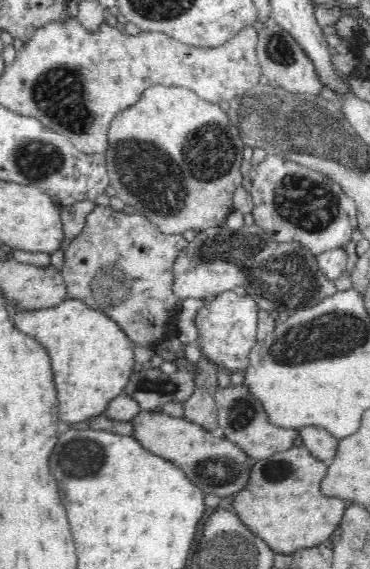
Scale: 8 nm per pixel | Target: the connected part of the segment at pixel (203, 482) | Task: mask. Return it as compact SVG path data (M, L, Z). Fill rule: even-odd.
M138 411L132 418L133 437L149 452L172 462L205 494L230 496L245 487L250 467L256 460L246 457L233 442L220 438L183 417Z

